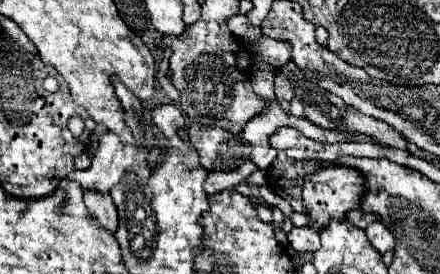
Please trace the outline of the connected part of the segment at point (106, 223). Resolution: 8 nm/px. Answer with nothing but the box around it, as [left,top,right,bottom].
[84,188,118,232]

